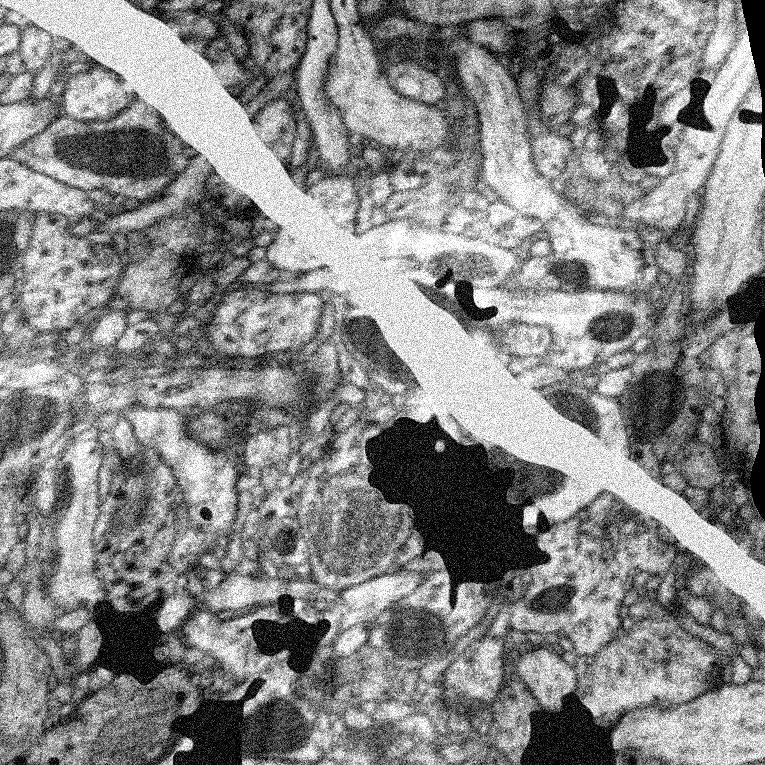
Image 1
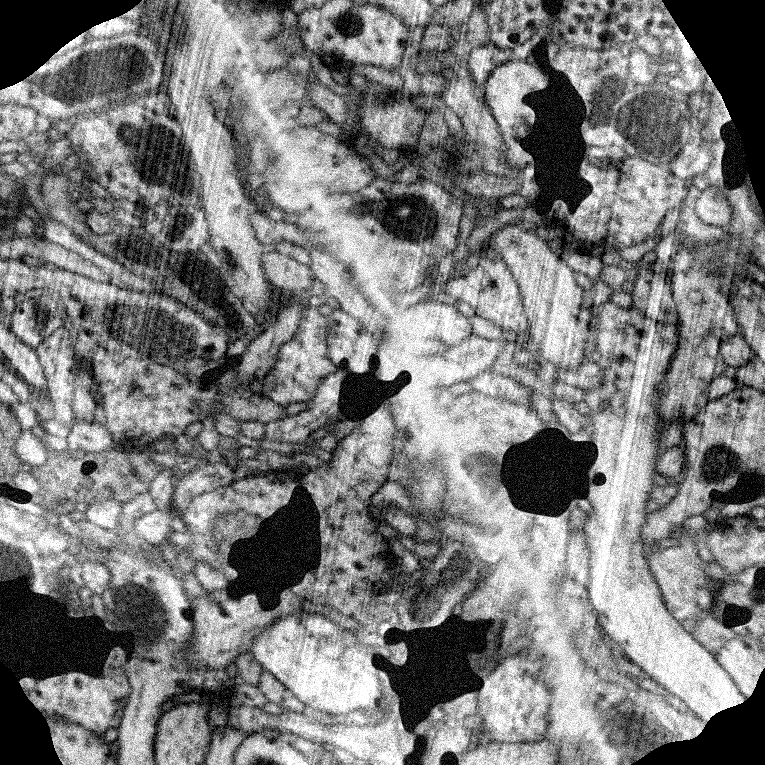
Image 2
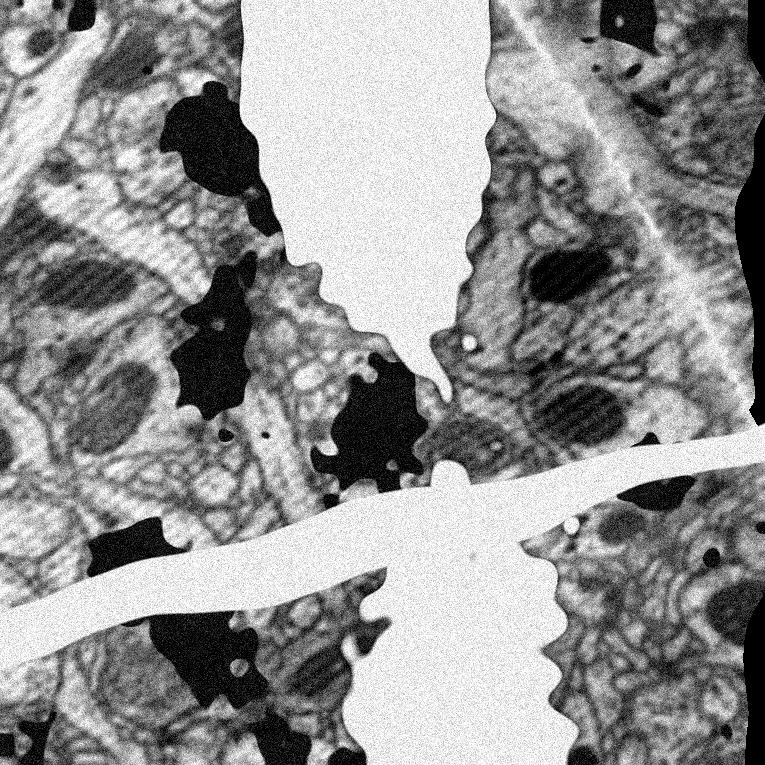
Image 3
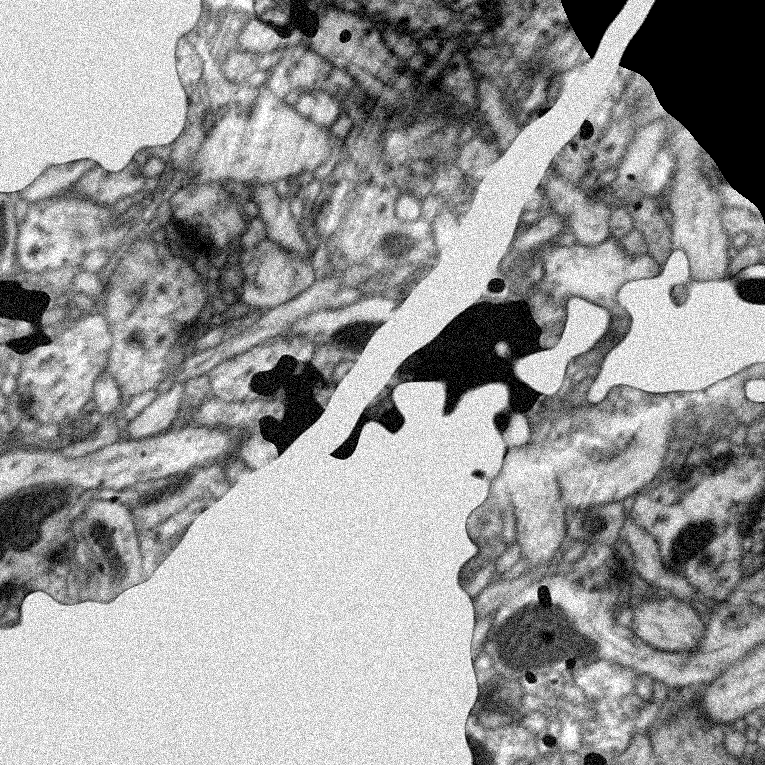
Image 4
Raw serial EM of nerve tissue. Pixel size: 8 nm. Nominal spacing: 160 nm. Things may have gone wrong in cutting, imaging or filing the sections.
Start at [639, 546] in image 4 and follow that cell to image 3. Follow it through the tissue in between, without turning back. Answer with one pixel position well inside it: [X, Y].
[503, 413]

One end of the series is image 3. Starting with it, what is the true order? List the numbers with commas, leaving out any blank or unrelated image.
3, 1, 4, 2

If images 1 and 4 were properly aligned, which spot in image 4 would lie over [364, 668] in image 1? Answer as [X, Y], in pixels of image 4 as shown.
[506, 685]

